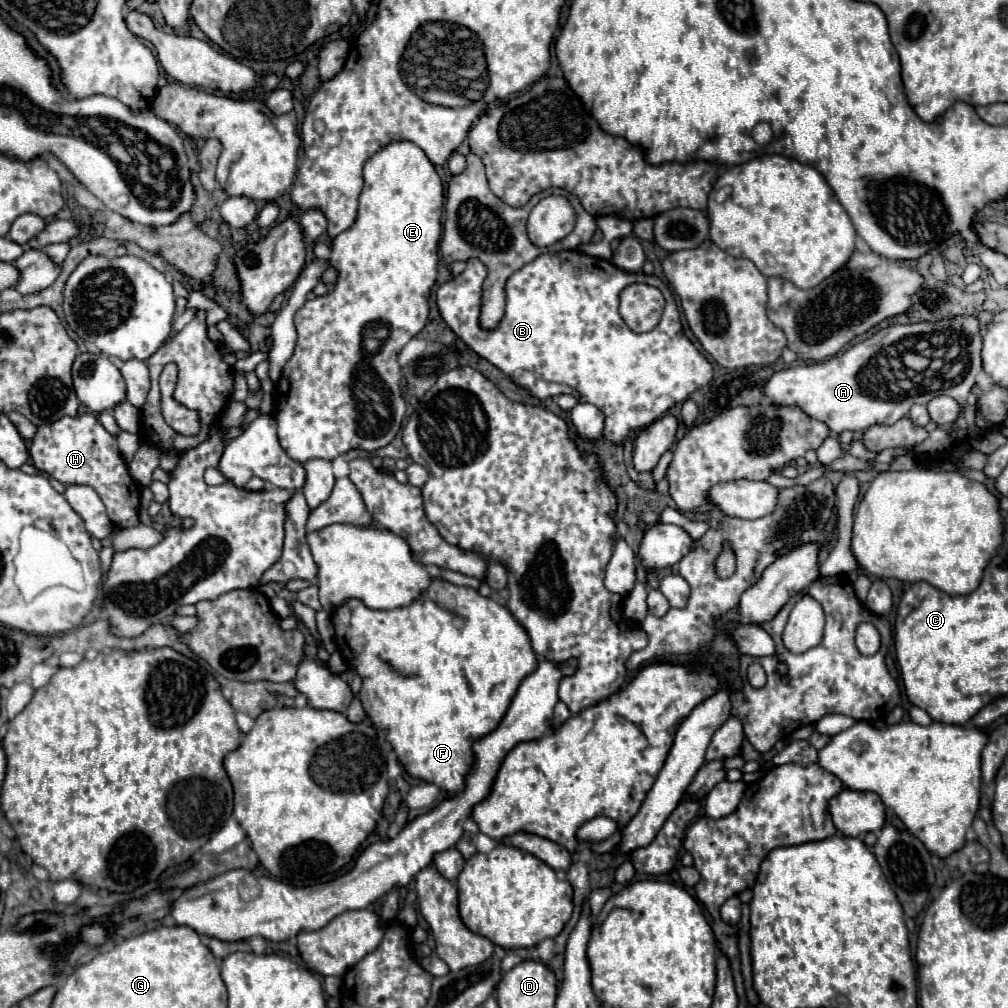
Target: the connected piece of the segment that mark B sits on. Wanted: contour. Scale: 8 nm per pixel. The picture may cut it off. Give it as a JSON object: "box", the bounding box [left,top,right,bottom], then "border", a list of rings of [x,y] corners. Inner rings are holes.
{"box":[436,251,712,445],"border":[[[560,251],[536,257],[532,263],[518,269],[506,283],[506,313],[496,329],[486,331],[480,325],[482,281],[486,267],[480,259],[470,259],[464,273],[446,281],[436,291],[436,305],[444,323],[480,357],[498,367],[516,385],[524,387],[533,397],[548,399],[554,395],[571,394],[582,403],[592,403],[606,415],[604,437],[614,445],[624,445],[628,435],[660,419],[672,405],[682,403],[696,389],[712,381],[710,361],[684,335],[680,313],[670,289],[656,277],[646,273],[628,273],[606,259],[590,257],[580,251]],[[648,283],[662,291],[666,309],[660,323],[648,333],[628,329],[618,313],[618,295],[626,285]]]}

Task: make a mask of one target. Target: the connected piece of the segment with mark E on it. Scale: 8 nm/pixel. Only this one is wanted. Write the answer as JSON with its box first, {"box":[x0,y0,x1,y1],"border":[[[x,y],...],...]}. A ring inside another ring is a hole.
{"box":[274,141,444,461],"border":[[[392,141],[390,145],[382,147],[378,153],[374,153],[374,157],[370,157],[364,165],[364,189],[360,193],[360,205],[358,205],[358,215],[356,221],[350,229],[342,231],[338,237],[334,237],[328,243],[316,243],[314,245],[314,257],[328,261],[336,271],[338,271],[338,281],[334,285],[334,289],[322,297],[316,297],[312,301],[306,301],[302,309],[298,309],[294,325],[298,331],[298,341],[296,341],[296,349],[292,359],[286,363],[282,377],[274,389],[274,417],[278,421],[278,441],[282,445],[282,449],[286,451],[288,457],[292,457],[294,461],[308,461],[308,459],[334,459],[340,453],[346,453],[350,449],[364,449],[364,451],[376,451],[380,447],[386,447],[396,433],[402,427],[402,419],[406,413],[406,405],[404,399],[400,395],[400,365],[398,365],[398,353],[400,349],[412,339],[416,337],[422,327],[428,321],[428,297],[430,297],[430,289],[436,283],[436,275],[438,275],[438,241],[440,241],[440,233],[442,233],[442,205],[444,205],[444,187],[442,187],[442,179],[436,173],[434,165],[430,163],[430,159],[426,157],[426,153],[422,153],[422,149],[418,149],[418,145],[414,145],[412,141]]]}

